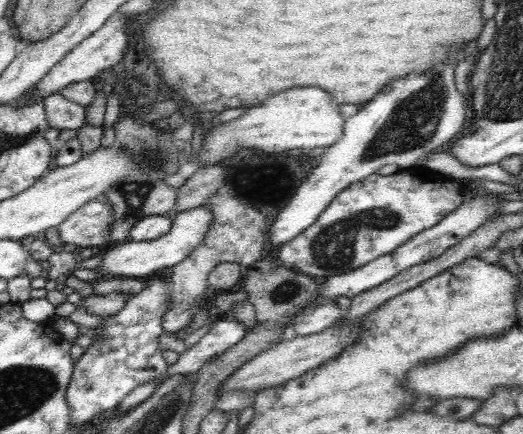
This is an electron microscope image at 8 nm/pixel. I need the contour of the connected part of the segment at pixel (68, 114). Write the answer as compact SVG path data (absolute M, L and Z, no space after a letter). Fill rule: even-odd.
M59 91L44 98L47 124L61 130L78 130L85 120L85 107L67 100Z

